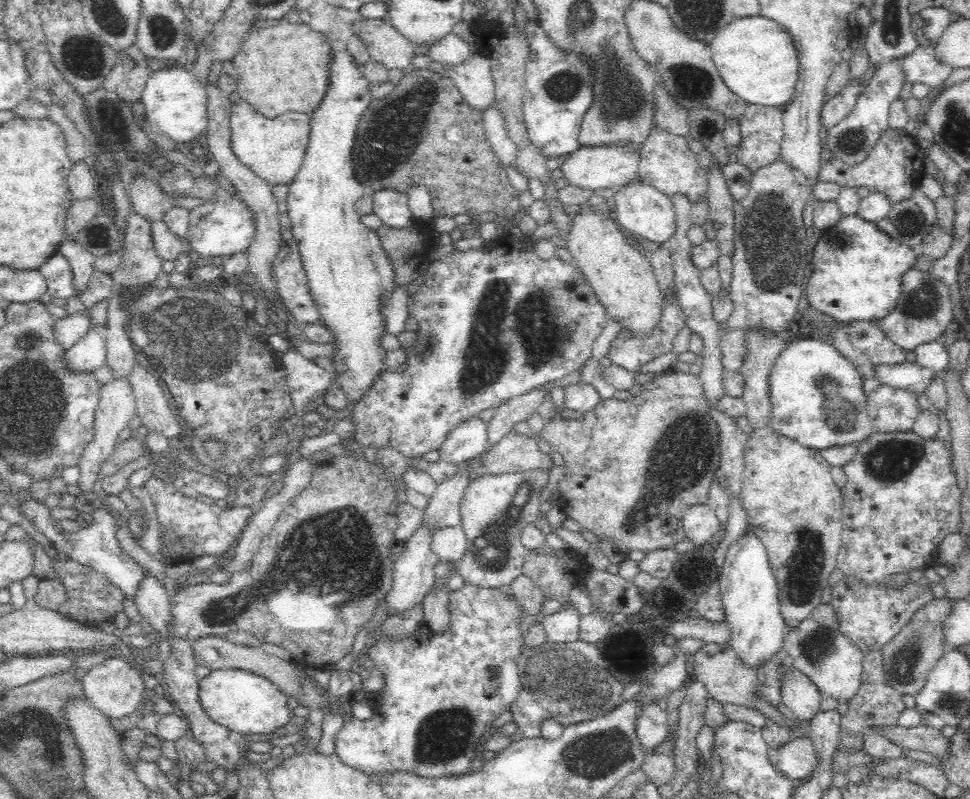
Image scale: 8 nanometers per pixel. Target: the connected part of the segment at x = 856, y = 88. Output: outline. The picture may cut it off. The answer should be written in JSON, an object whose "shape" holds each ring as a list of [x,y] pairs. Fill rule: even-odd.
{"shape":[[[860,79],[851,80],[846,89],[840,92],[840,96],[827,100],[821,110],[820,122],[822,122],[822,128],[830,129],[842,122],[844,117],[850,114],[850,111],[854,108],[857,96],[862,90],[864,90],[864,87],[860,85]]]}

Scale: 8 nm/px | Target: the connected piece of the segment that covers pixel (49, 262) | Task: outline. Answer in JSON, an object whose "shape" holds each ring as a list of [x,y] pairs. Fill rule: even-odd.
{"shape":[[[60,252],[50,255],[37,270],[47,286],[48,296],[66,299],[75,296],[71,288],[72,269],[67,258]]]}

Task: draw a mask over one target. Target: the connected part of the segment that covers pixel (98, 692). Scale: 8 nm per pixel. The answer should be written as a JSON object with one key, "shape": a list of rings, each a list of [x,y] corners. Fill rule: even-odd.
{"shape":[[[110,655],[108,660],[92,666],[82,682],[86,699],[108,718],[120,719],[131,715],[140,702],[142,692],[149,692],[136,668],[128,661],[120,660],[117,655]]]}

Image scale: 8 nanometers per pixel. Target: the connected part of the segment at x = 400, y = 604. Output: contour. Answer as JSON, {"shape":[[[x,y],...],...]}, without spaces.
{"shape":[[[420,522],[420,528],[416,529],[418,532],[410,540],[406,540],[401,556],[395,559],[394,582],[392,588],[386,593],[384,612],[394,618],[406,618],[416,604],[423,604],[427,591],[435,584],[433,566],[439,558],[434,554],[430,541],[436,530],[429,530],[423,522]]]}

